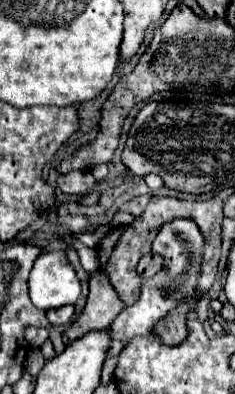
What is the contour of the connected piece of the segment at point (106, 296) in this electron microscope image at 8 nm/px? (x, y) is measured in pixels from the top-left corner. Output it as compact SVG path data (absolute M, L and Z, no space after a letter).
M94 271L90 275L90 293L84 311L78 315L78 319L62 333L64 343L72 343L74 339L98 331L108 329L110 323L116 319L116 315L126 307L126 303L118 297L114 291L110 279L102 271Z

